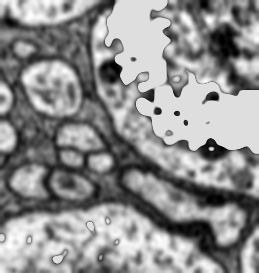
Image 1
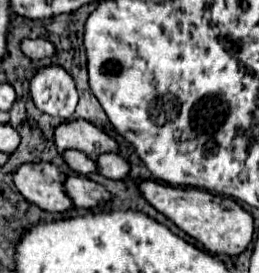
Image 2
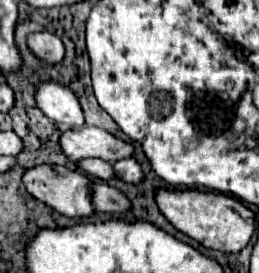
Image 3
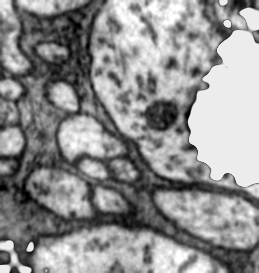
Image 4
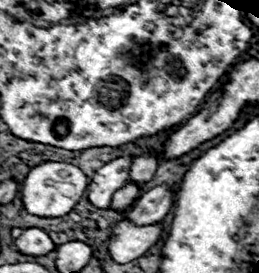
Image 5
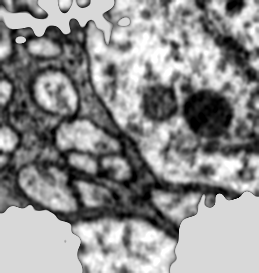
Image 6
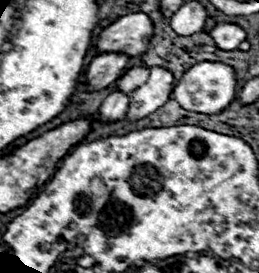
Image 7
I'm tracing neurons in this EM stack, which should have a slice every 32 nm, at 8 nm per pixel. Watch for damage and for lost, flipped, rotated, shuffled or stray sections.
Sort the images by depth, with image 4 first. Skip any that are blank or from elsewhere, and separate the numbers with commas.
4, 3, 6, 2, 7, 5, 1

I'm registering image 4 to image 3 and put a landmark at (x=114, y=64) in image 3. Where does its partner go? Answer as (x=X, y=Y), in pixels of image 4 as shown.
(x=115, y=65)

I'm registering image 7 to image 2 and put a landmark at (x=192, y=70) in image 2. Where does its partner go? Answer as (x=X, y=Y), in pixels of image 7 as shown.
(x=166, y=218)

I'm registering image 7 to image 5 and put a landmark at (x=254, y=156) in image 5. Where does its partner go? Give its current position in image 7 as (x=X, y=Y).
(x=6, y=113)

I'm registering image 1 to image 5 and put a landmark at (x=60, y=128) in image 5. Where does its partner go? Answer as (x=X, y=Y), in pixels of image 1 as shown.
(x=110, y=70)

